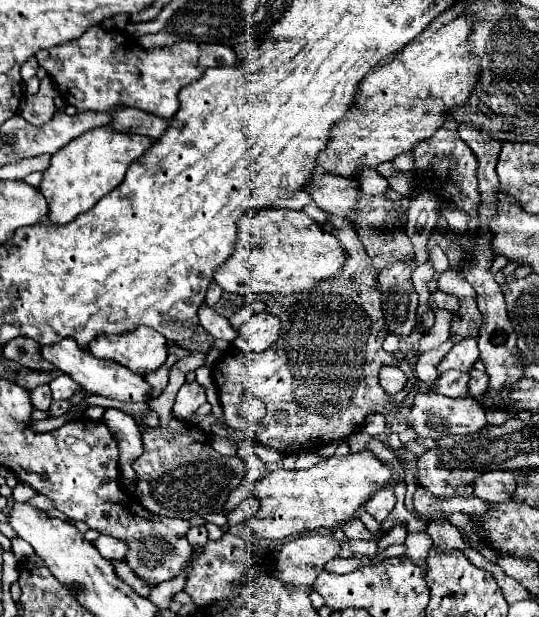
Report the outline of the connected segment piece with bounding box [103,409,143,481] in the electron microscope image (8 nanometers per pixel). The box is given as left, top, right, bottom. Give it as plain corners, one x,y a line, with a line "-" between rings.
107,409
103,415
103,423
109,427
113,437
119,443
121,457
119,457
119,471
123,477
129,477
135,481
135,471
131,469
133,459
137,459
143,453
141,445
141,433
137,423
133,421
131,415
119,411
119,409

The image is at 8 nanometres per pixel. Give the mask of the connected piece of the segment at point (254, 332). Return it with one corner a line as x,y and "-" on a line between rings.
267,311
253,315
241,329
235,339
235,345
243,351
265,351
279,337
279,319

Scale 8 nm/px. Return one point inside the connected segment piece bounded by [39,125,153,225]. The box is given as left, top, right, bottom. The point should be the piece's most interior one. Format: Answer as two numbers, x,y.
90,166

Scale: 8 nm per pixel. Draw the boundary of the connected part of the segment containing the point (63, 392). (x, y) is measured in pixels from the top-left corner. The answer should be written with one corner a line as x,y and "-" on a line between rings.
59,375
57,379
53,379
53,381
49,383
49,387
51,387
51,393
53,393
53,399
55,399
55,401
69,399
69,397
75,395
77,391
81,391
79,385
77,385
73,379
69,379
69,375

